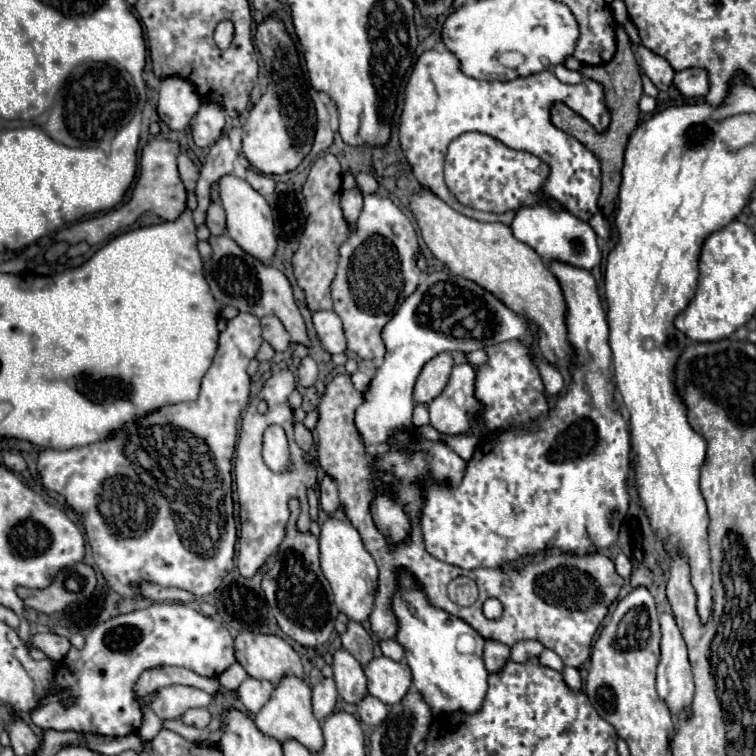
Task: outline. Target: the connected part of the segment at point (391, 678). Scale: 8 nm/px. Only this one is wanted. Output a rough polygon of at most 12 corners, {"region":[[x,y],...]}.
{"region":[[392,658],[364,668],[368,692],[396,704],[412,684],[410,668]]}

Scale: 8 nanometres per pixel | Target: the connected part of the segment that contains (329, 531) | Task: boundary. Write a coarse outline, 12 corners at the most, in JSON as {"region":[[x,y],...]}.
{"region":[[352,524],[320,526],[320,564],[338,610],[366,620],[378,570]]}

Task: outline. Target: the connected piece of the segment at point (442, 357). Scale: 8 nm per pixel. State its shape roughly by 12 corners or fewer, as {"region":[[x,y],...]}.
{"region":[[448,352],[428,360],[414,400],[428,404],[444,390],[454,362]]}

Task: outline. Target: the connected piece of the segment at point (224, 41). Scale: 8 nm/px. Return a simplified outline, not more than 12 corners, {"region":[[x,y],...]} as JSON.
{"region":[[222,20],[216,26],[214,40],[220,48],[228,48],[234,36],[234,24]]}

